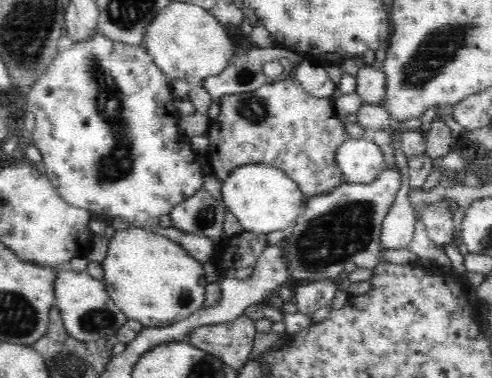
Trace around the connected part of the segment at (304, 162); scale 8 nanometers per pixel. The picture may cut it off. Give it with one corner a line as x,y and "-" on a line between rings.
290,76
265,84
251,93
237,93
221,97
220,114
212,120
210,138
210,162
221,181
227,180
234,168
244,164
267,164
282,170
306,198
322,195
346,183
342,171
337,167
336,152
341,144
349,139
345,124
338,118
335,105
330,99
320,99
306,92
302,85

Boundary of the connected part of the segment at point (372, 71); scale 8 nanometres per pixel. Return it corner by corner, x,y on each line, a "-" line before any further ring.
380,65
361,67
356,77
355,93
360,96
362,104
380,105
386,96
386,77

